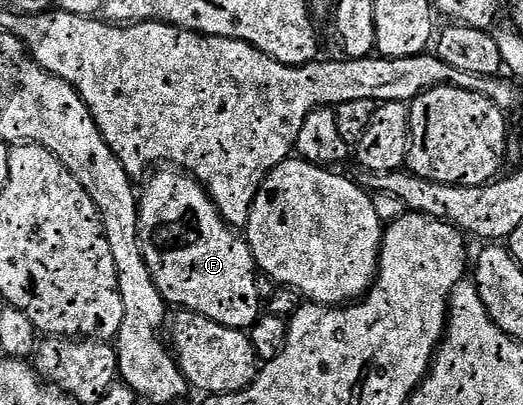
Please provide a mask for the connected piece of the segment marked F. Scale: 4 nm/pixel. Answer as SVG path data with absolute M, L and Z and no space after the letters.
M166 171L170 173L158 173L155 172L153 176L154 178L151 179L150 182L146 185L146 190L141 190L140 193L140 204L138 207L138 238L140 239L140 243L142 244L142 254L144 255L144 259L148 263L148 271L152 275L152 279L156 283L156 287L160 291L160 295L166 300L167 306L174 307L174 305L182 305L178 306L181 307L183 310L192 312L192 313L199 313L202 317L207 317L208 319L212 319L216 324L218 325L227 325L230 329L241 329L243 331L249 330L251 326L254 326L257 324L260 318L260 311L258 311L258 308L261 307L262 301L260 298L258 298L258 277L260 278L260 270L258 268L257 262L254 261L254 255L252 251L250 250L250 244L246 241L245 236L235 226L232 226L228 224L226 220L222 217L222 212L218 209L218 204L215 203L212 198L210 197L210 194L206 192L205 187L201 183L198 182L197 179L194 177L191 177L189 173L185 171Z

